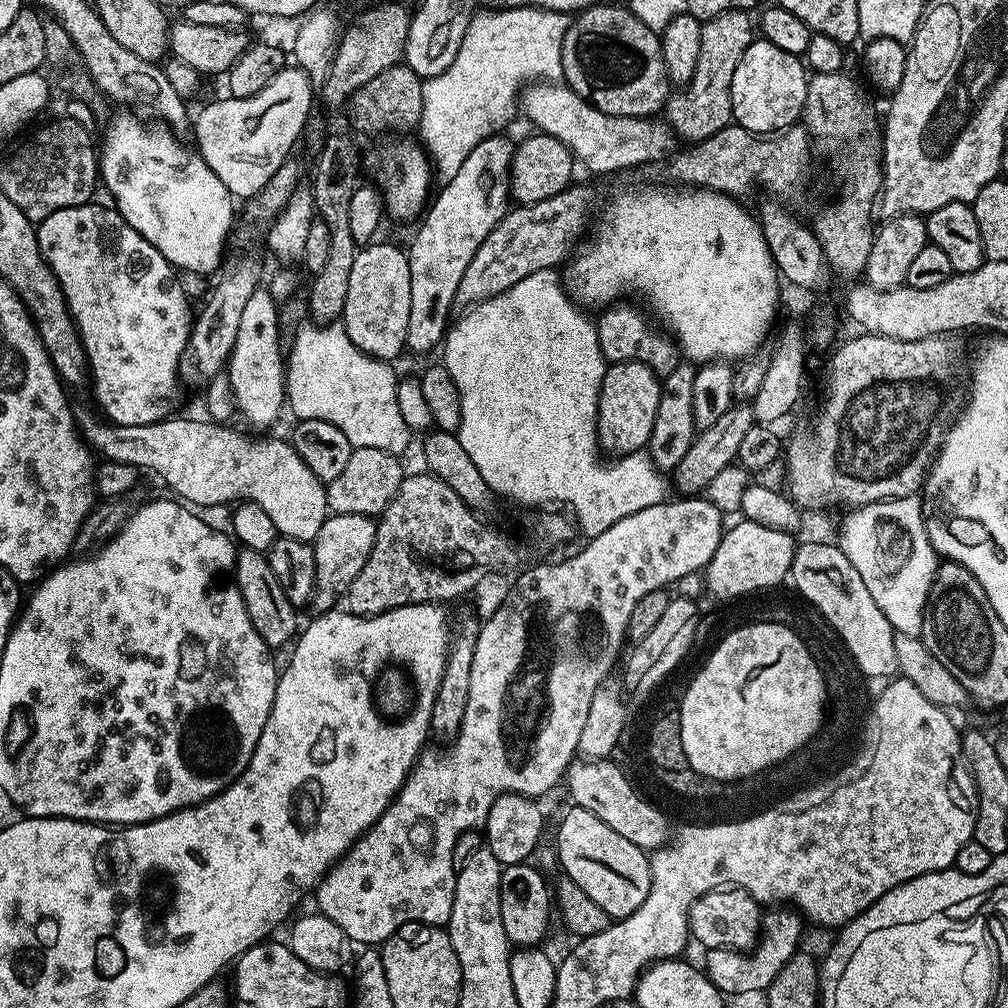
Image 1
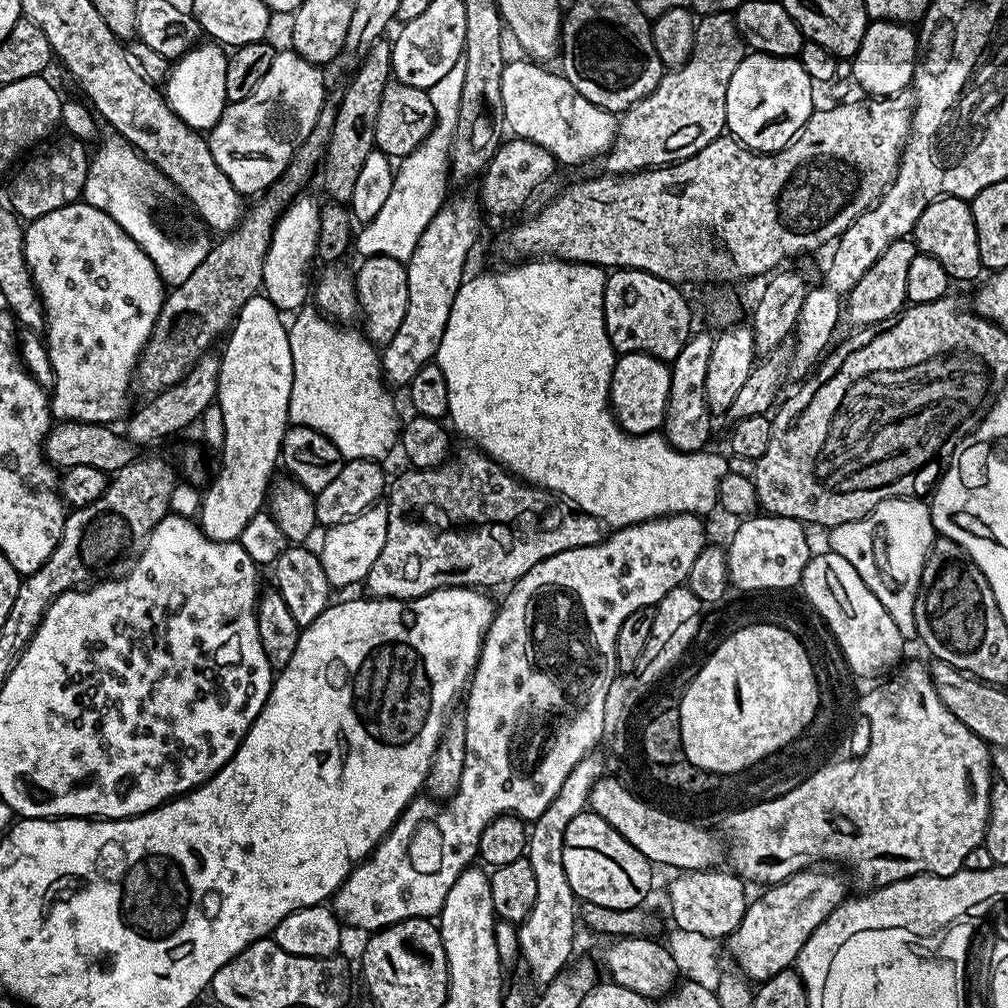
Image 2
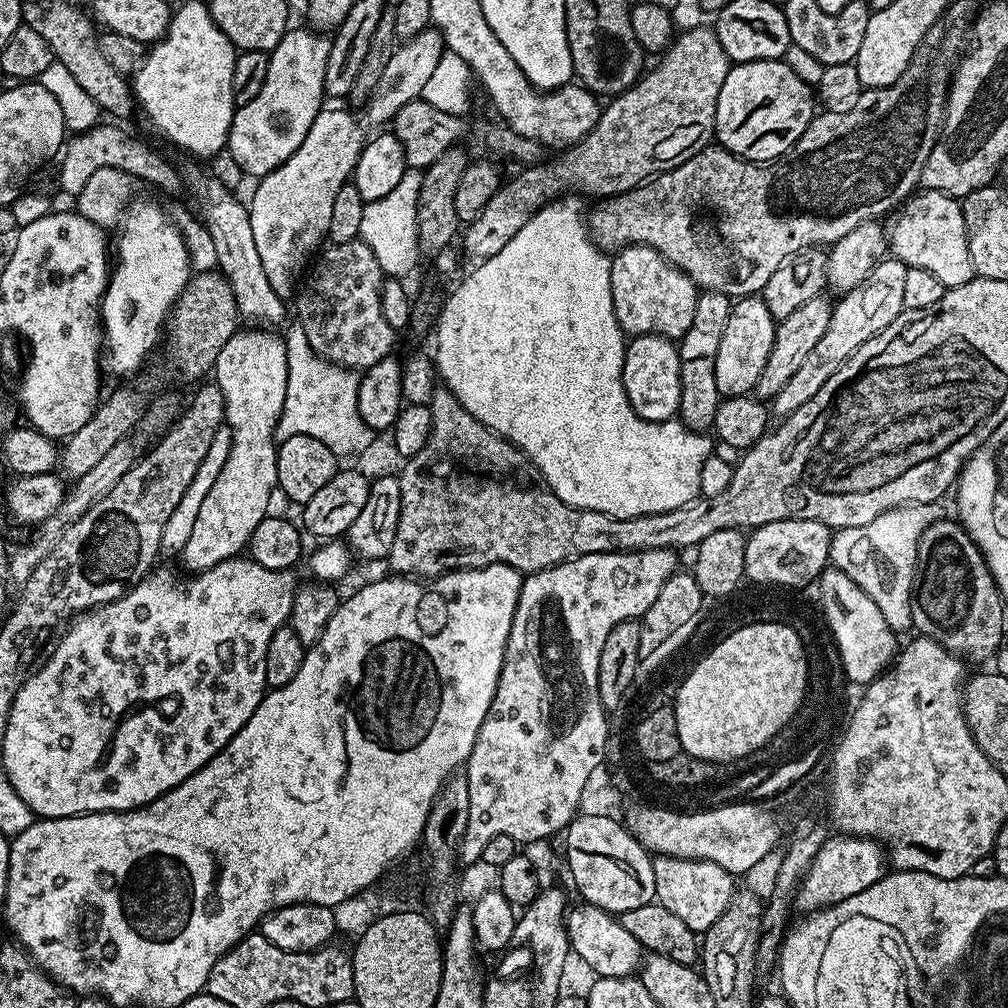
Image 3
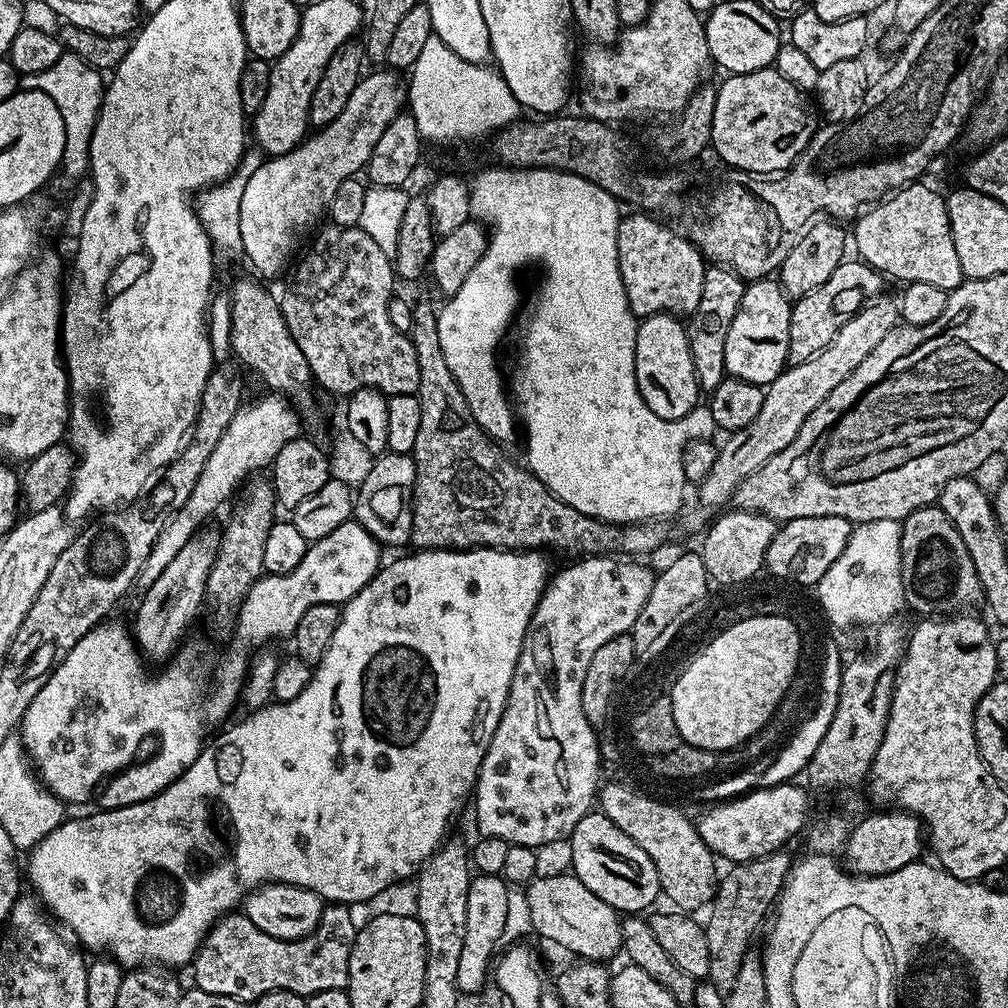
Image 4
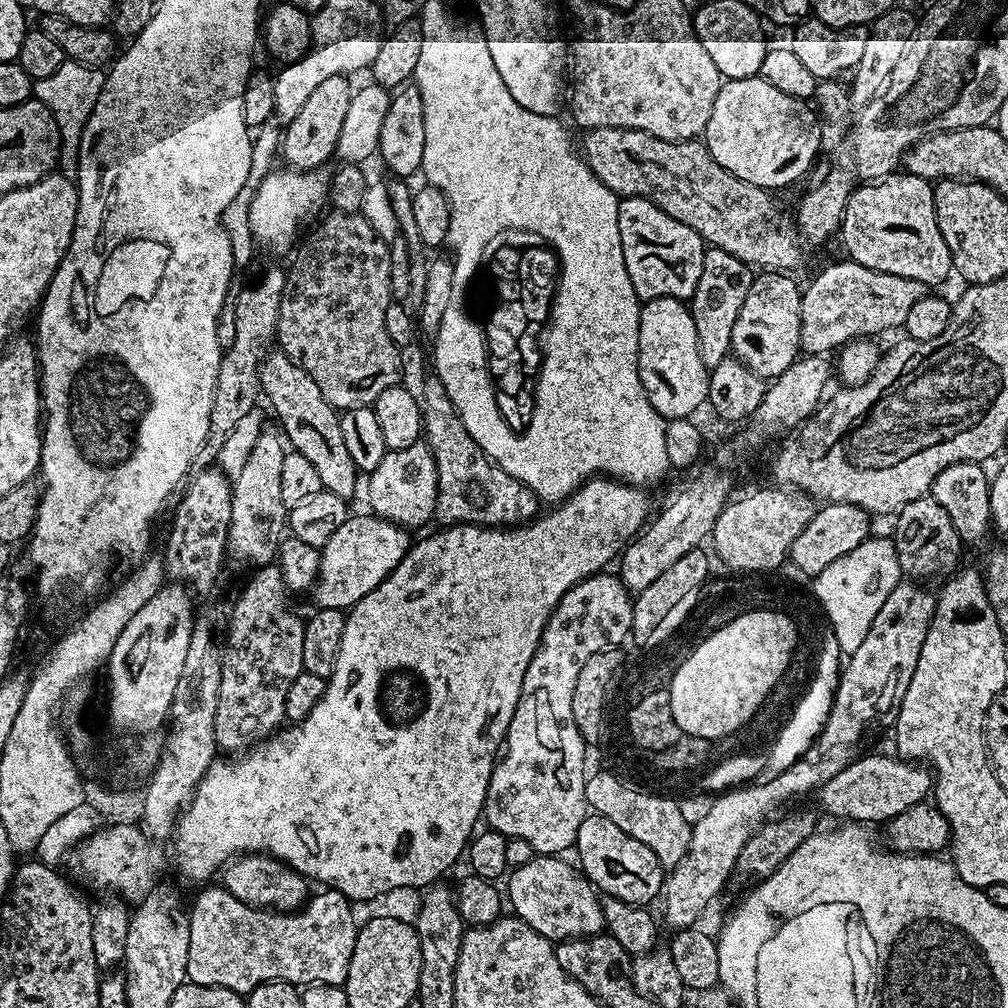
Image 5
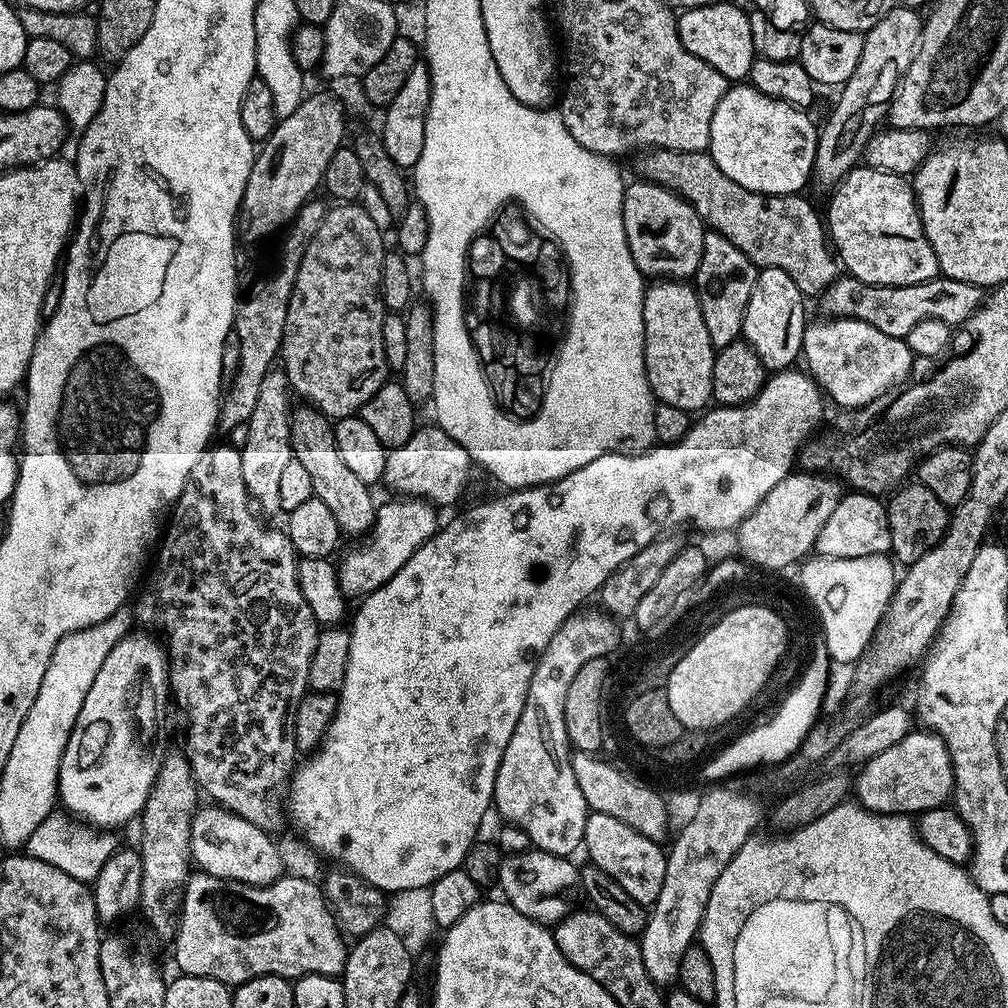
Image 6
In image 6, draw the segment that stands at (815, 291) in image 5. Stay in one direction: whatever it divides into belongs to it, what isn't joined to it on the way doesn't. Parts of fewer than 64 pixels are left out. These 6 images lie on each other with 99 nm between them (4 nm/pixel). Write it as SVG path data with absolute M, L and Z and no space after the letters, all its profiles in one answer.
M844 274L819 297L821 313L832 318L854 318L870 322L882 334L907 338L910 330L923 320L941 320L953 326L967 324L986 299L985 289L970 282L958 282L941 275L934 280L918 282L914 286L878 286Z

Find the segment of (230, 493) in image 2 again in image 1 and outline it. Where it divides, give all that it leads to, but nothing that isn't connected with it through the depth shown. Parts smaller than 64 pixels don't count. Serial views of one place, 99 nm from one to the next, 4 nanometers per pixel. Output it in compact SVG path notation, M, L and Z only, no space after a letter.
M261 286L251 295L246 310L239 323L237 341L234 342L232 354L226 365L228 385L232 387L232 398L235 407L256 428L268 428L286 408L286 356L280 353L281 309L267 287Z

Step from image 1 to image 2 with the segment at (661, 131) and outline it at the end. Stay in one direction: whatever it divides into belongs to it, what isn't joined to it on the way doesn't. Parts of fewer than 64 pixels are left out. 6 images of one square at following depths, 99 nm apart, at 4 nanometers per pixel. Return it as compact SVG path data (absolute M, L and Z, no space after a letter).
M531 58L509 59L502 70L502 106L504 124L513 137L528 139L544 147L561 165L584 164L587 160L603 157L612 143L616 141L617 117L607 112L602 106L594 106L559 71L551 72L548 66Z

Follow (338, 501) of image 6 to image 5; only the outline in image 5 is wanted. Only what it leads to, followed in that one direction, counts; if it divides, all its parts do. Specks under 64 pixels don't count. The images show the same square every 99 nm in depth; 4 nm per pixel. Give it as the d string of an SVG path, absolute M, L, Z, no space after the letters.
M272 350L260 365L260 390L263 399L272 403L272 408L280 419L279 431L283 439L290 445L291 451L302 454L302 458L314 466L321 489L340 500L351 501L351 496L356 492L358 470L350 453L346 451L346 441L342 438L341 413L332 408L326 398L322 398L318 382L306 374L299 362L291 360L284 352Z

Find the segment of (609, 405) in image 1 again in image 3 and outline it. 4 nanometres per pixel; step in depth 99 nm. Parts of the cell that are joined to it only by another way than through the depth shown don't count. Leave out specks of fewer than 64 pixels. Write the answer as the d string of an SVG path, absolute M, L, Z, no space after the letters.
M658 334L634 336L627 341L622 366L622 382L626 398L636 413L647 420L670 420L679 413L682 398L680 350L675 340Z

